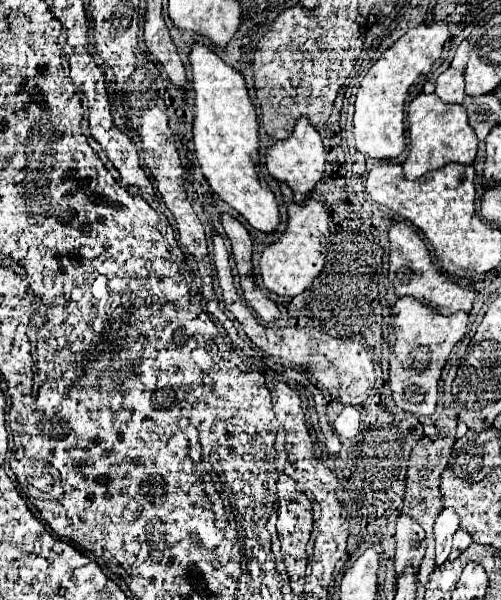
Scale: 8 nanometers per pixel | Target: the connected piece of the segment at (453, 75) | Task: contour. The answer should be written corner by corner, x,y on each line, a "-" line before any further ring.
448,68
436,80
436,94
444,102
464,102
464,72

